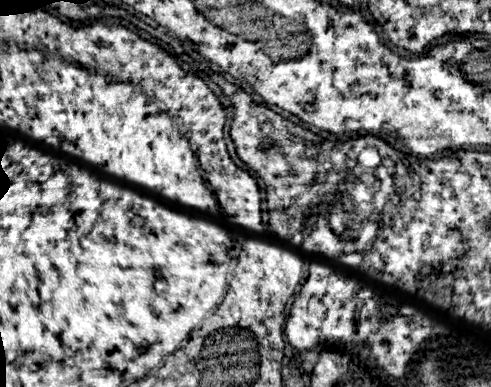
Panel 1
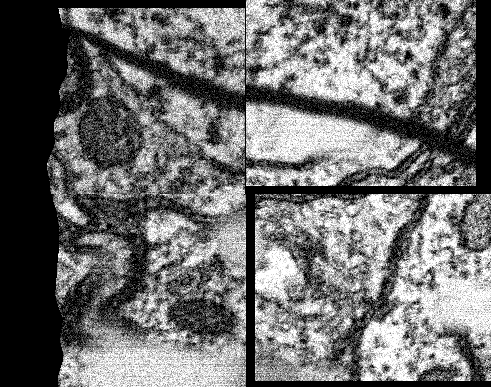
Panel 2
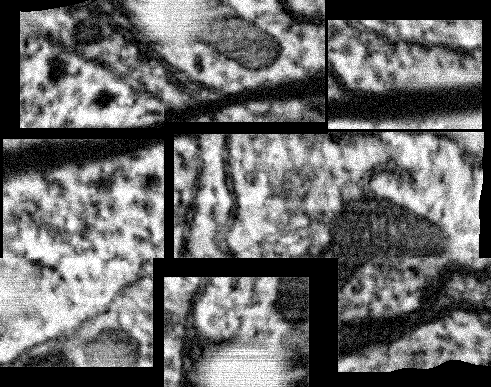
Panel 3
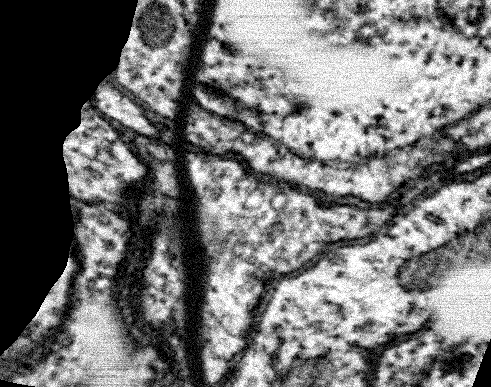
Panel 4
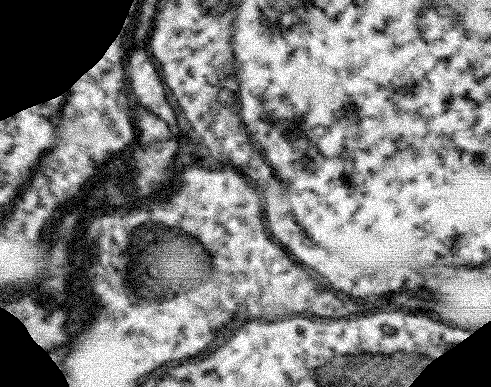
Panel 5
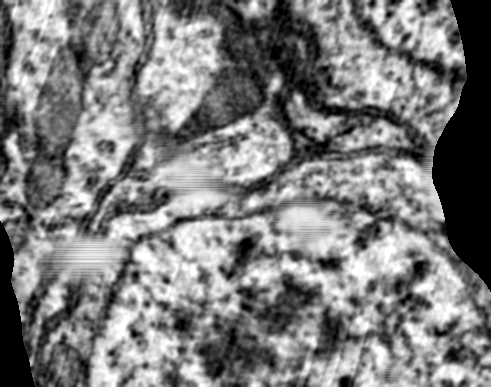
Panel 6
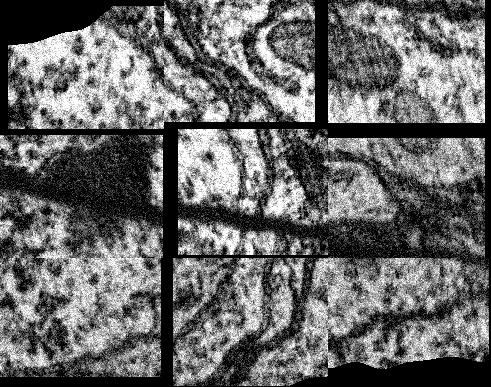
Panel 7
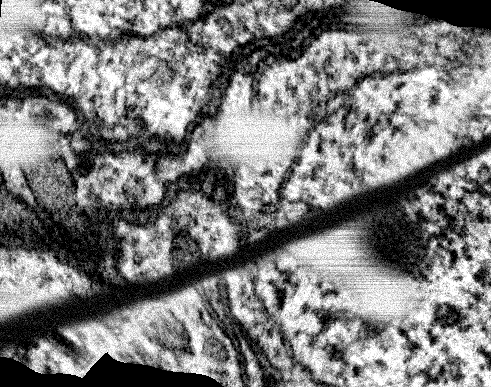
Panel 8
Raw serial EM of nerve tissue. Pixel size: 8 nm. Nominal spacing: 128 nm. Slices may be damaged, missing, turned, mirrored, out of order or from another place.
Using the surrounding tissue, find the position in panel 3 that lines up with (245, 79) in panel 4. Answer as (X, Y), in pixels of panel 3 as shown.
(130, 242)

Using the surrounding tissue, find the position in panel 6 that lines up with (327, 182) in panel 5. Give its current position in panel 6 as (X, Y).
(233, 260)

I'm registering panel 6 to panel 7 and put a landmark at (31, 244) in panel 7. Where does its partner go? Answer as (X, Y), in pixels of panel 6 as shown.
(368, 384)

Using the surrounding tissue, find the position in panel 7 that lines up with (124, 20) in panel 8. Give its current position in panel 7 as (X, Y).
(393, 321)

